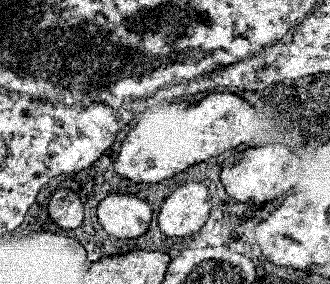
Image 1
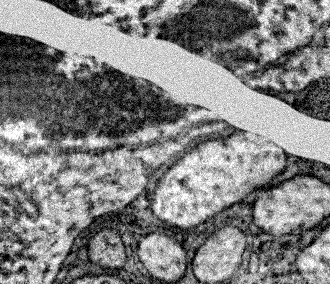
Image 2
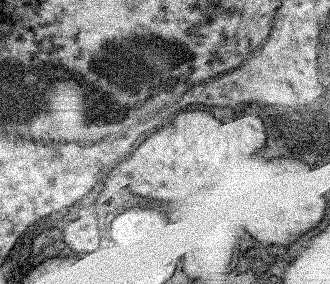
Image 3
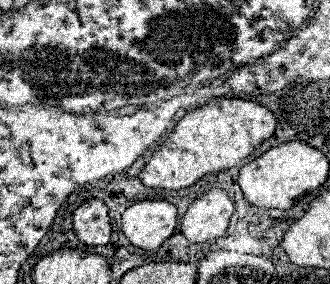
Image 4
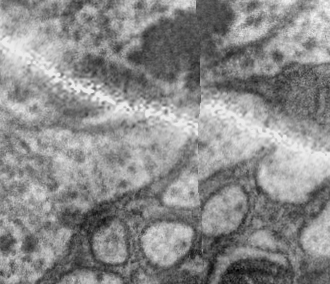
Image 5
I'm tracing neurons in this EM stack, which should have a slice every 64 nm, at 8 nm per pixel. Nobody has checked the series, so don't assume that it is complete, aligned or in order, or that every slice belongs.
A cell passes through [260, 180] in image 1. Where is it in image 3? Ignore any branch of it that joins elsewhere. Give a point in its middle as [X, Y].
[281, 211]

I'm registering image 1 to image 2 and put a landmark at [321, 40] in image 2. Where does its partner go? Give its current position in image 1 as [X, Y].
[288, 37]

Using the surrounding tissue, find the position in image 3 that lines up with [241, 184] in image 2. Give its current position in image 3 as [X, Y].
[220, 161]

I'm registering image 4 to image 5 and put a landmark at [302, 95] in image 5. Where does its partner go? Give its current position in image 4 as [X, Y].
[307, 107]

